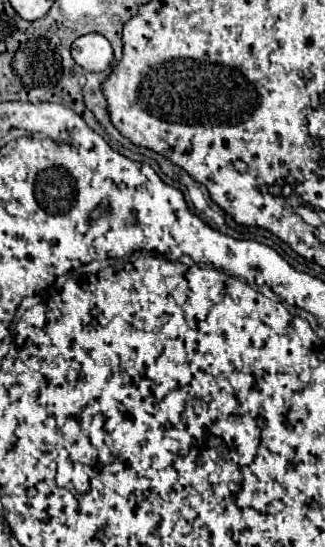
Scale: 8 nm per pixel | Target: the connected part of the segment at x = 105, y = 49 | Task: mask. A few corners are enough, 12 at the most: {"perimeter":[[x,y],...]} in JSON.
{"perimeter":[[97,33],[71,47],[75,63],[91,73],[113,61],[109,41]]}

